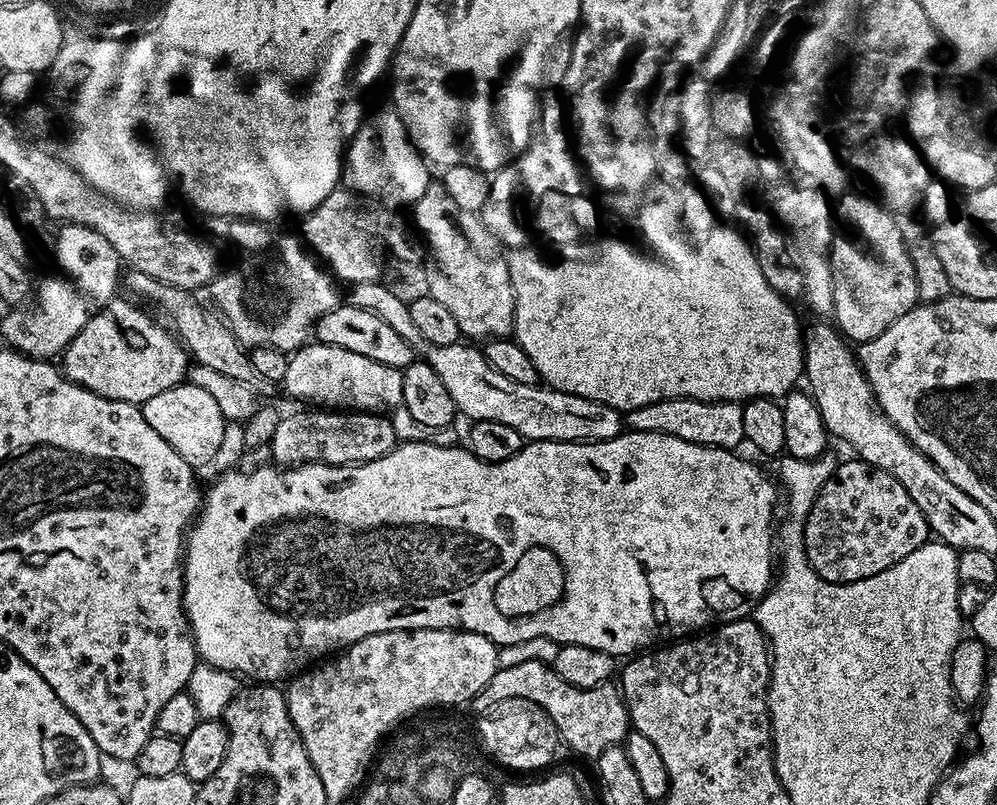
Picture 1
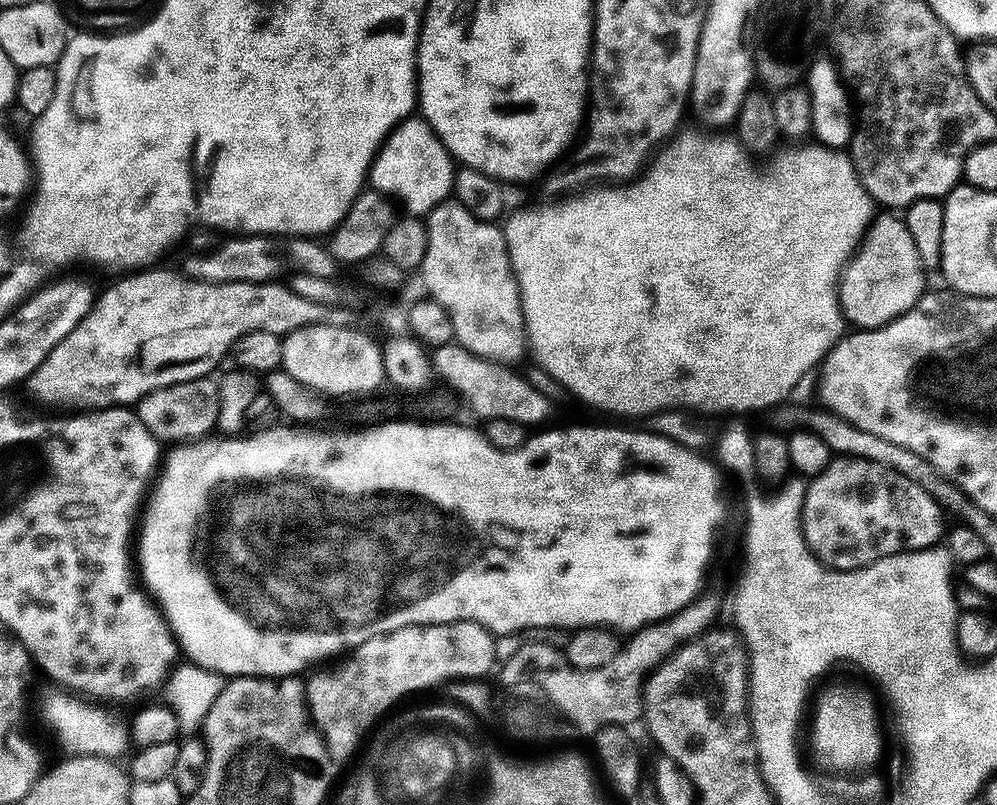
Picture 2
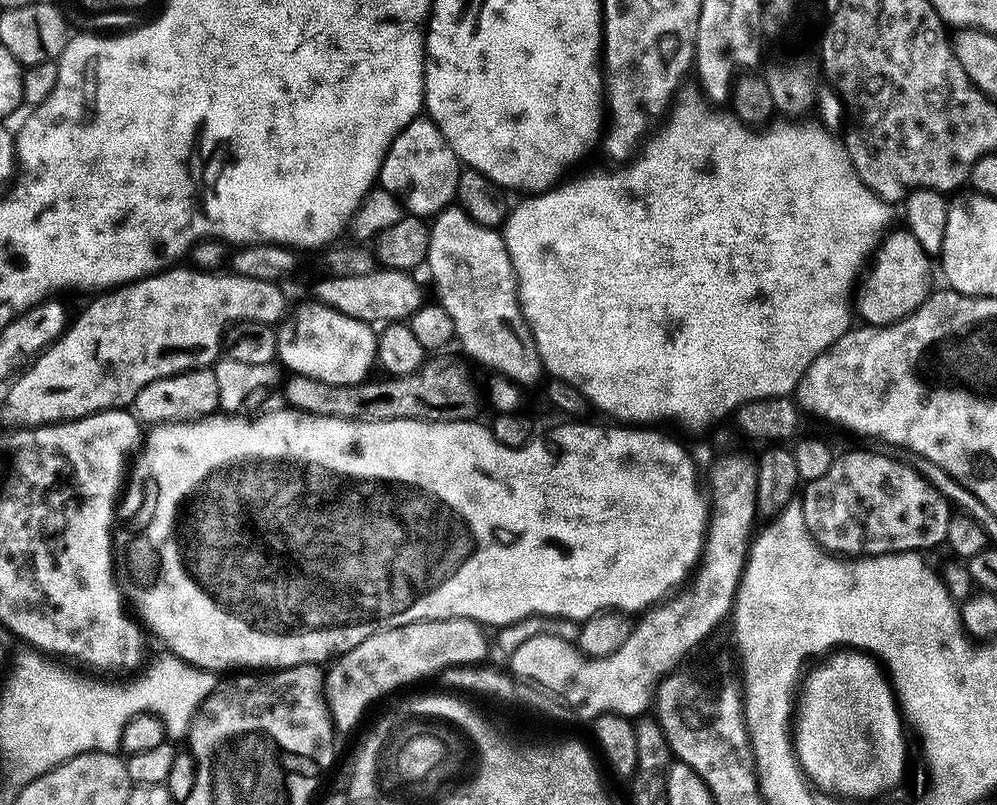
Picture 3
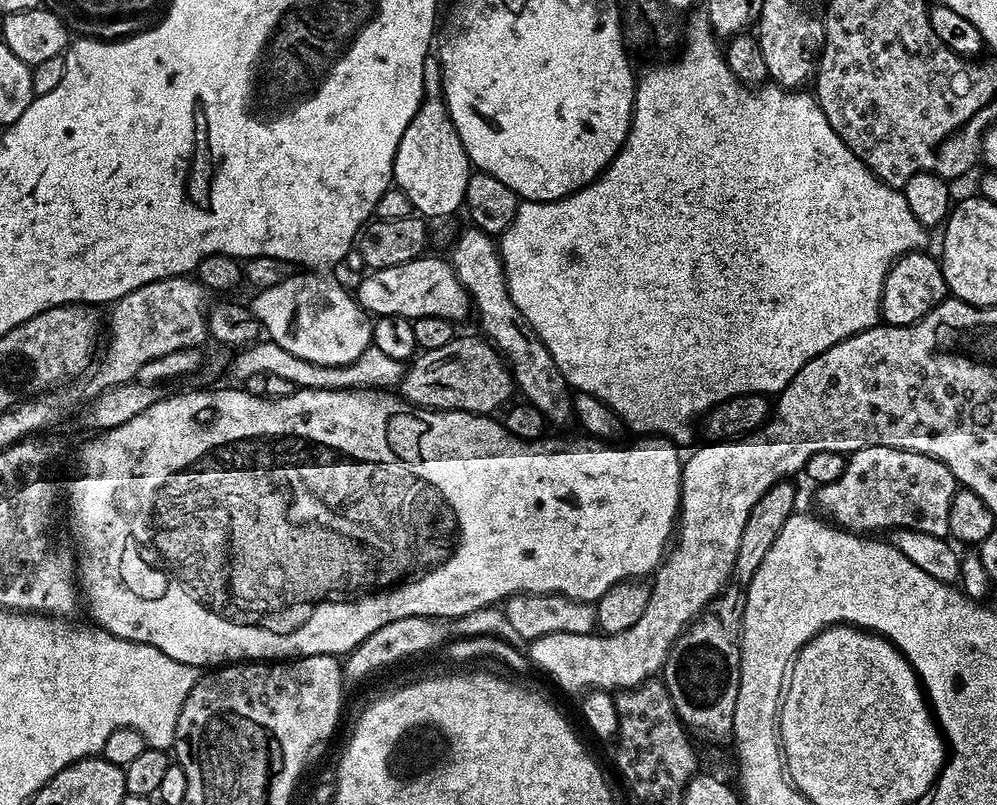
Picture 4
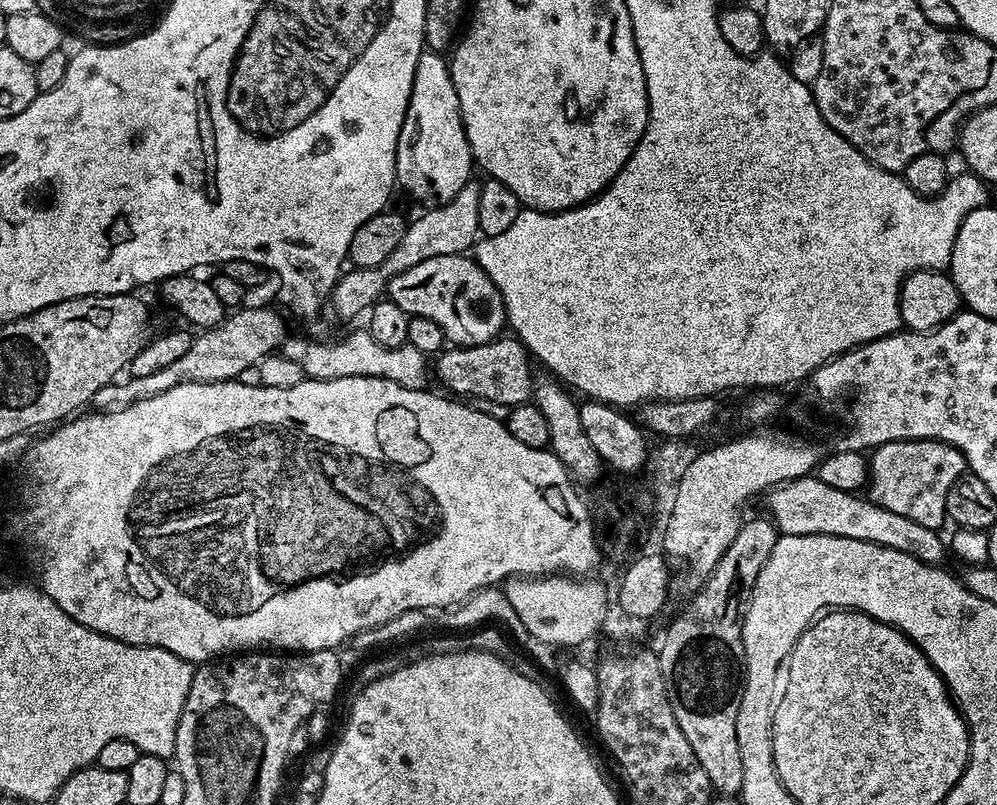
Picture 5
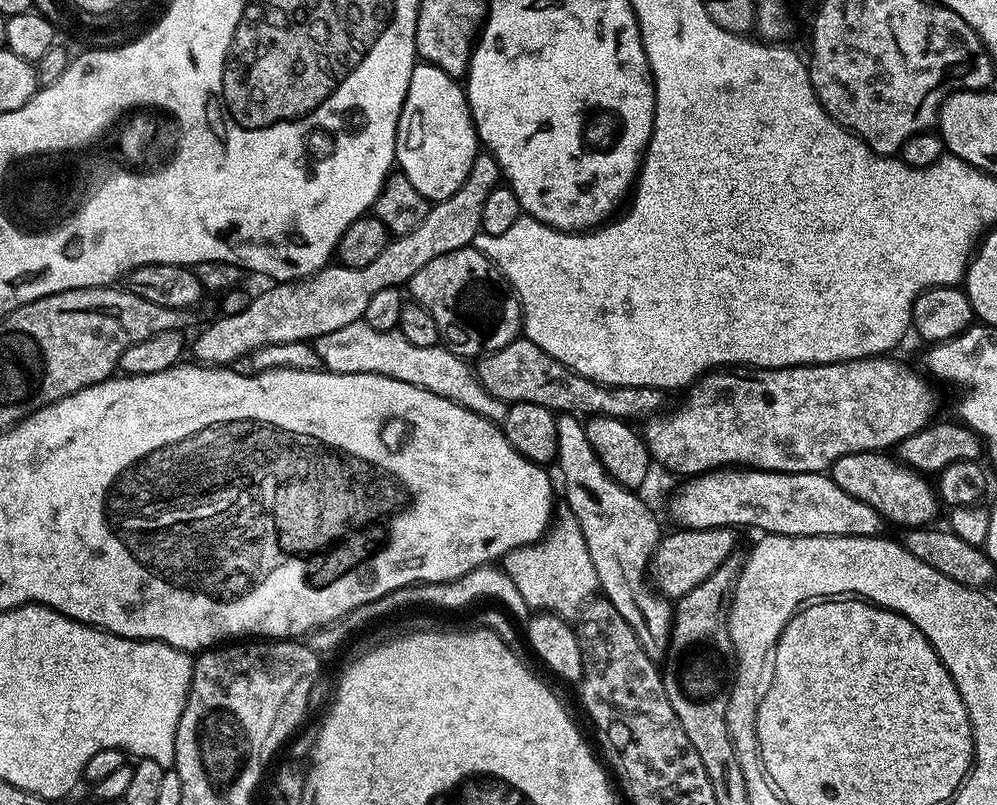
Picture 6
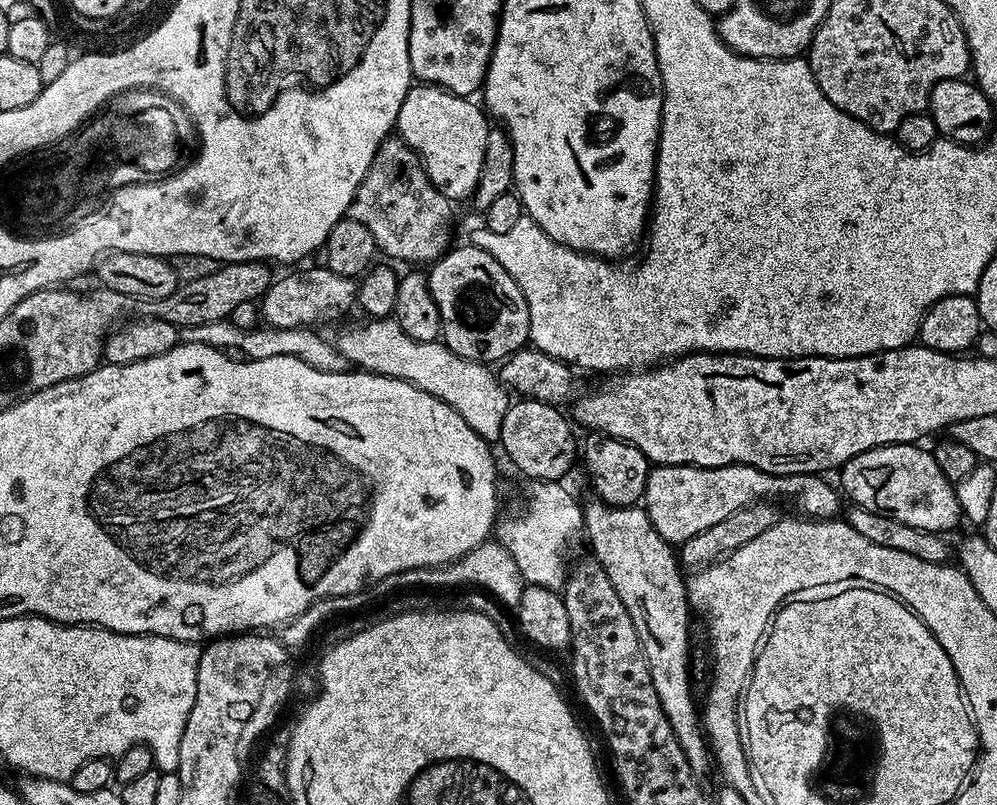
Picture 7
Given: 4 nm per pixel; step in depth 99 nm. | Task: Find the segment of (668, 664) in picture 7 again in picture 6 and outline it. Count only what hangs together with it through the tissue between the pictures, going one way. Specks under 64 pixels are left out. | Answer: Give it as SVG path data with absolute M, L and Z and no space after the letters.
M560 414L556 416L556 433L558 446L556 447L555 467L560 467L560 476L564 479L564 500L567 511L580 523L582 538L586 538L586 550L590 550L592 575L595 583L602 591L603 599L609 600L626 618L626 622L634 630L638 642L642 642L642 650L650 659L660 662L665 659L668 643L672 640L673 605L667 596L661 596L650 583L650 565L656 547L660 545L662 531L656 521L657 513L642 502L636 490L624 488L608 472L606 466L599 460L590 441L586 438L585 421L579 416Z

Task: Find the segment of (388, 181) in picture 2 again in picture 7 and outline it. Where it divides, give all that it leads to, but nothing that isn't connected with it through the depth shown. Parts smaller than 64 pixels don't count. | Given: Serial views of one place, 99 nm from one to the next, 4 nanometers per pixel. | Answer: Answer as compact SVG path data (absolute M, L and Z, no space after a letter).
M417 83L409 88L402 102L402 110L398 110L395 131L399 139L408 144L420 156L424 163L426 174L432 185L444 195L447 200L459 202L473 195L478 186L478 178L482 174L482 162L486 158L486 138L490 127L489 117L485 109L475 99L467 96L455 96L435 84Z

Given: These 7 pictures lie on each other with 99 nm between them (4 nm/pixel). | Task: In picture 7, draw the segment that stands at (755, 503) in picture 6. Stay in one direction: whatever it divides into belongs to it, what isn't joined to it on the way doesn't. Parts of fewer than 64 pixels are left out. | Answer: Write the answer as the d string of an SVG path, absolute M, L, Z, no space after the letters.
M661 464L653 467L648 474L642 507L648 513L650 522L654 522L654 530L658 530L658 534L662 534L662 538L666 538L669 544L679 546L685 544L690 538L694 538L694 534L702 534L702 530L710 530L710 526L722 522L722 518L730 518L730 514L734 514L734 510L744 508L747 504L776 498L772 496L796 496L796 508L800 511L797 513L813 520L831 520L839 517L841 515L841 493L835 487L832 489L824 480L827 479L820 474L772 476L768 472L745 464L727 464L717 468L696 468L693 464L679 464L678 466Z

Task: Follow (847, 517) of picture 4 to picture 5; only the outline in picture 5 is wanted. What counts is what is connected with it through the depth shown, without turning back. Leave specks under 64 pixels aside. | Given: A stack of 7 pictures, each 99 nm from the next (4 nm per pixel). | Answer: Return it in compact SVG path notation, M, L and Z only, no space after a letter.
M891 440L871 449L866 496L893 514L914 518L914 522L922 526L940 530L946 524L946 494L950 494L950 486L954 486L954 482L965 472L964 455L953 444L941 440Z

